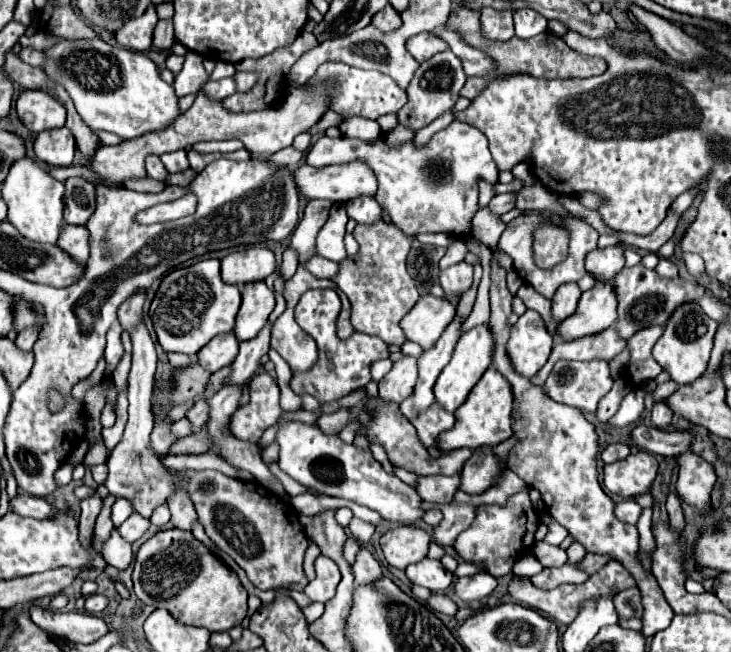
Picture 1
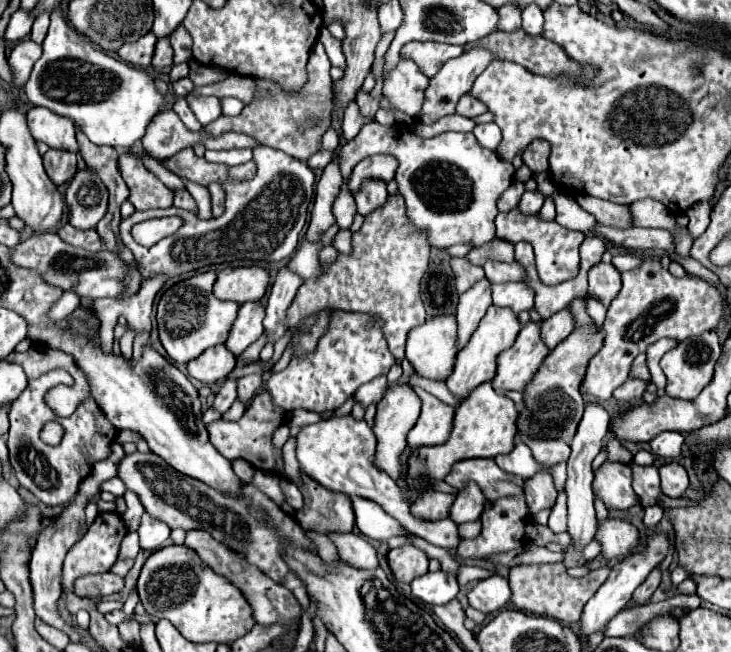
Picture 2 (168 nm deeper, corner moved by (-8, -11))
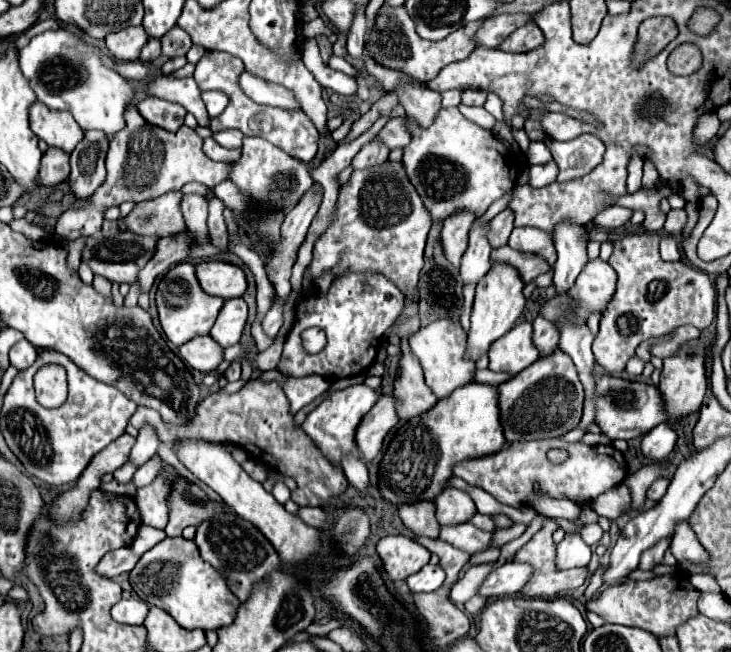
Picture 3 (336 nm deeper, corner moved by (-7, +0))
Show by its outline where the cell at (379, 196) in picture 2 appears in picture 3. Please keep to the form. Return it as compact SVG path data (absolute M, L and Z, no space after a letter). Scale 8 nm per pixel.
M371 140L369 144L365 144L361 148L361 152L353 158L351 168L353 170L363 170L363 168L371 168L371 166L379 166L387 160L389 150L379 142L379 140Z

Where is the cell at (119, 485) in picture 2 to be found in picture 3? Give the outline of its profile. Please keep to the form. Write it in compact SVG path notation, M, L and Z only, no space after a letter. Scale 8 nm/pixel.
M149 426L141 428L137 442L129 454L129 462L133 462L137 468L143 466L143 462L147 462L147 460L151 460L151 456L155 456L157 446L159 446L159 438L155 436L155 432Z

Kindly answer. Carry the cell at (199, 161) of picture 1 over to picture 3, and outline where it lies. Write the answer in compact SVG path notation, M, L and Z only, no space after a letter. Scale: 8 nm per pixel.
M129 108L125 116L127 126L113 136L109 152L107 152L107 180L97 192L91 196L89 206L85 210L65 210L55 226L55 232L67 240L77 240L85 236L101 234L103 210L109 206L119 206L121 202L143 202L149 198L157 198L171 190L181 190L187 182L199 182L207 188L215 188L215 184L229 178L233 164L215 162L207 158L201 150L203 140L195 134L195 130L181 126L177 132L167 132L163 128L151 126L143 120L143 116Z

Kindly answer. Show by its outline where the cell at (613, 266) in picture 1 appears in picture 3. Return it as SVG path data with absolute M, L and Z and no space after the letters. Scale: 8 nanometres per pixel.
M595 258L595 260L589 260L583 268L583 272L579 274L577 278L577 284L569 290L567 296L559 298L555 296L551 302L547 302L543 308L541 308L541 316L553 320L555 324L561 324L563 318L569 318L569 320L587 320L587 316L595 310L603 312L605 306L609 304L609 300L613 298L615 294L615 284L617 284L617 276L613 272L613 268L601 260L601 258Z

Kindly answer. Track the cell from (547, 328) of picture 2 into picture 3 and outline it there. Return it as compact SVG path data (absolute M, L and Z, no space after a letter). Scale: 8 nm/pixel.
M537 316L533 322L533 344L539 348L541 356L551 354L559 342L559 328L543 316Z

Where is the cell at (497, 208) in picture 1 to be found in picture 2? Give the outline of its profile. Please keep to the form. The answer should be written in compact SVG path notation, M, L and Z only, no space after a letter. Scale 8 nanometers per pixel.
M526 191L520 199L520 211L526 213L526 215L532 215L532 213L538 213L542 209L542 203L544 203L544 195L540 191Z

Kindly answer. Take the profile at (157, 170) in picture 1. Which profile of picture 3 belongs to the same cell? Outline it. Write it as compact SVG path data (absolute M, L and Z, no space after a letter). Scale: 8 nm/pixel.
M183 194L181 210L185 224L191 232L195 232L197 240L209 240L207 232L207 200L201 194Z

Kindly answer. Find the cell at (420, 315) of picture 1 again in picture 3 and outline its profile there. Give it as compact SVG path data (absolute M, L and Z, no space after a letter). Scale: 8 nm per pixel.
M435 320L427 326L419 328L413 336L409 336L409 350L411 354L421 362L425 382L427 386L439 396L447 398L455 388L461 388L473 380L475 374L475 362L463 360L465 346L467 346L467 334L461 328L459 320Z

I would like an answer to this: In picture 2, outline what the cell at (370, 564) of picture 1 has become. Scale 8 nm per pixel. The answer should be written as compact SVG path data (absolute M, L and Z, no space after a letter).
M328 533L328 539L336 545L338 555L342 559L348 559L348 563L356 563L356 567L376 567L378 565L374 547L360 535Z

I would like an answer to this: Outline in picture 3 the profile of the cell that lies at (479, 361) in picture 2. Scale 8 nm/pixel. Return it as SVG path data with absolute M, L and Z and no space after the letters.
M497 264L489 270L489 274L477 284L475 290L475 304L473 304L473 312L471 312L471 328L467 334L467 352L465 358L471 362L477 362L483 354L489 352L489 346L507 334L507 330L511 330L517 322L517 318L521 316L523 308L525 308L525 298L523 298L523 282L519 278L519 274L505 264Z

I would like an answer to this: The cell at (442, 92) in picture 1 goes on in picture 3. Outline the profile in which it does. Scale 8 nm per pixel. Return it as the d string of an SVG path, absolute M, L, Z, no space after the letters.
M523 14L523 16L493 16L493 18L487 18L479 32L475 32L475 46L483 46L483 48L499 48L499 44L515 30L519 28L521 24L525 24L527 20L531 20L529 14Z

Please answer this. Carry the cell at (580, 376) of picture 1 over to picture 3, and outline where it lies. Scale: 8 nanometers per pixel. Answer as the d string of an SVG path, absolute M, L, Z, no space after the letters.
M643 232L617 240L609 264L619 274L617 292L601 316L599 334L593 344L595 360L609 376L619 376L625 370L627 360L641 342L663 336L685 324L705 330L715 322L715 282L703 270L697 270L683 260L665 262L659 256L659 234Z

